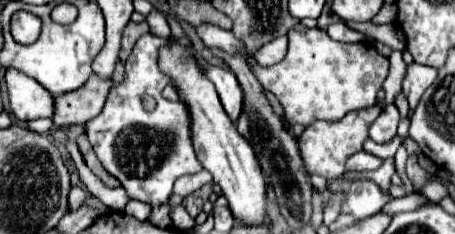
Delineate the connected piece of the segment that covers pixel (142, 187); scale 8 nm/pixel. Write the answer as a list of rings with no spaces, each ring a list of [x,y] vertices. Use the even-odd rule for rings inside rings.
[[[153,33],[141,35],[125,61],[123,81],[111,87],[103,111],[85,123],[85,133],[101,165],[121,181],[129,199],[147,203],[152,208],[169,203],[177,177],[203,169],[193,153],[185,103],[173,103],[161,97],[163,87],[169,83],[157,65],[159,47],[165,43],[165,39]],[[141,95],[153,95],[157,99],[155,111],[143,109]]]

